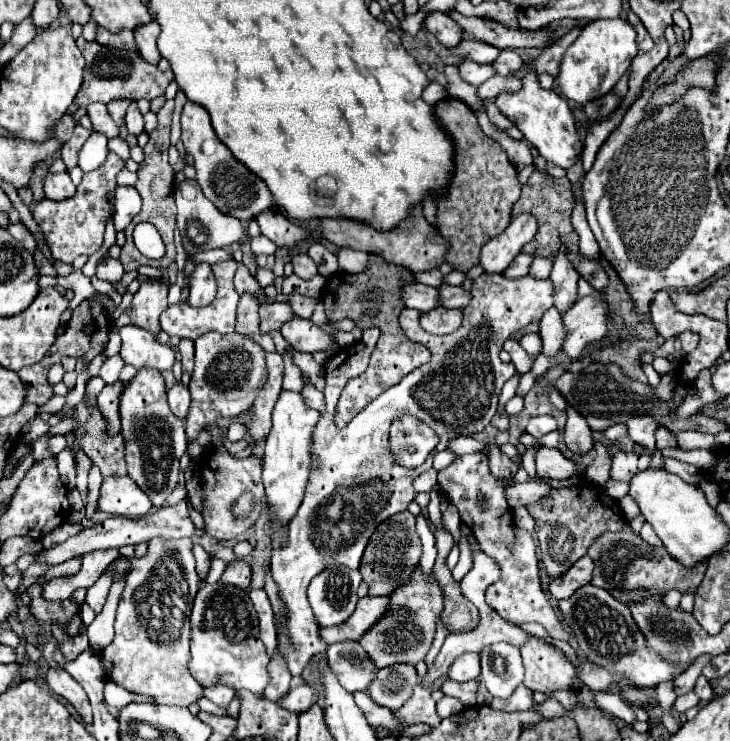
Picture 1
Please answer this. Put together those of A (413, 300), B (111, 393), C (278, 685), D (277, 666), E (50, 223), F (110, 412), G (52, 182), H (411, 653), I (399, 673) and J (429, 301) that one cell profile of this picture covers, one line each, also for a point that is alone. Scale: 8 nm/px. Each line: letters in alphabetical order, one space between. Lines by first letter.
A J
B F
C D
E
G
H
I

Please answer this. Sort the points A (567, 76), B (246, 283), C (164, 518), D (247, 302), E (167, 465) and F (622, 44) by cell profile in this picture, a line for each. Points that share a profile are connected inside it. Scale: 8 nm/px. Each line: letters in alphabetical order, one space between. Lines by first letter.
A F
B
C
D
E

